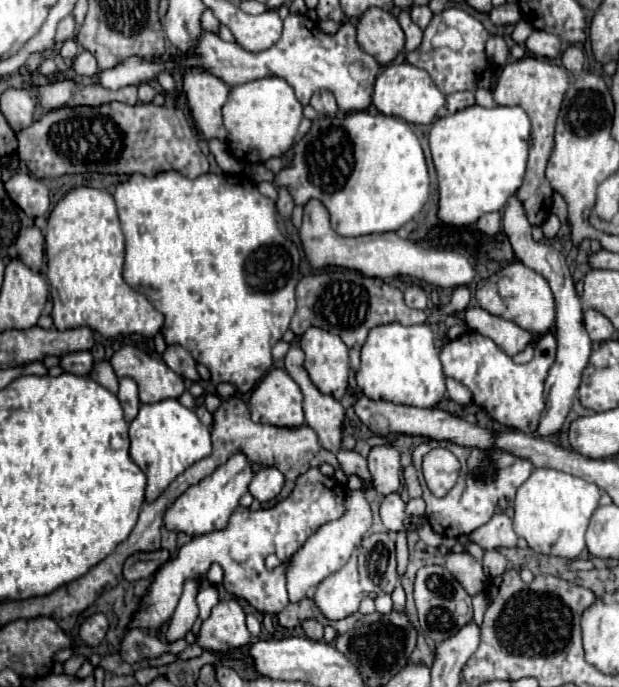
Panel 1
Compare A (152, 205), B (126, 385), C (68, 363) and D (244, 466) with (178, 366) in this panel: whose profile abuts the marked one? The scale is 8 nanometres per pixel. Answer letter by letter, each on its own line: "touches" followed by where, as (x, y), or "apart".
A: touches (185, 349)
B: apart
C: apart
D: apart

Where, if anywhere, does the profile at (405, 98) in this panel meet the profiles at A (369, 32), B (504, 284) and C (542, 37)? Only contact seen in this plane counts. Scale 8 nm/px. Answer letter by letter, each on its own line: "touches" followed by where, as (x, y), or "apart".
A: touches (387, 64)
B: apart
C: apart

